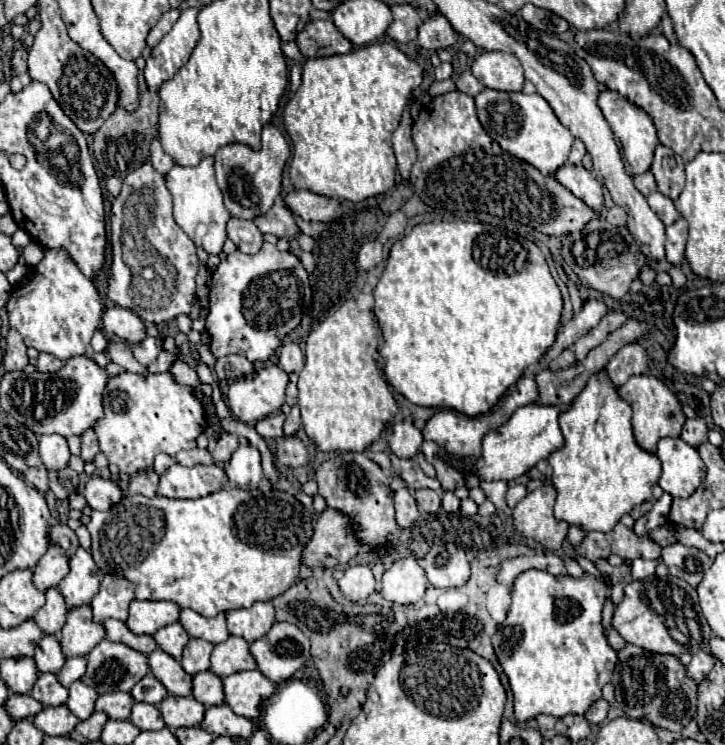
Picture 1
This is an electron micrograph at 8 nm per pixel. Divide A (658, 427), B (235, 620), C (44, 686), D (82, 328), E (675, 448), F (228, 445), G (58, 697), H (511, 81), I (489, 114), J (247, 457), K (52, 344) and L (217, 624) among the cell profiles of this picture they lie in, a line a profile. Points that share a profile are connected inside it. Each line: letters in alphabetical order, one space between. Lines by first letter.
A
B
C G
D K
E
F
H
I
J
L

